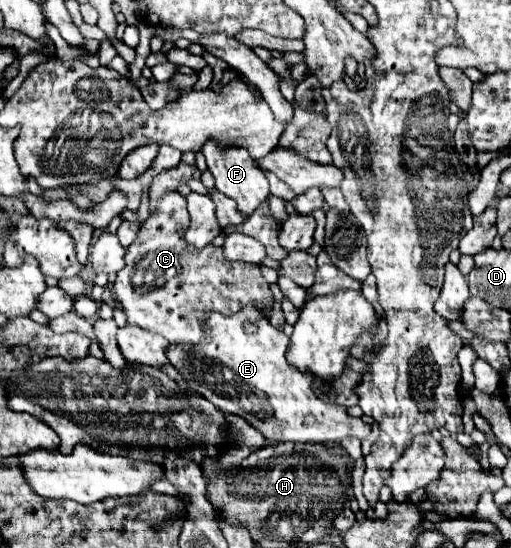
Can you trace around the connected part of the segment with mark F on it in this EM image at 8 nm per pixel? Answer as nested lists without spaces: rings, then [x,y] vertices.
[[[209,140],[209,144],[205,144],[203,148],[203,156],[207,158],[209,172],[215,178],[215,188],[225,196],[233,198],[237,202],[237,210],[243,216],[251,216],[259,208],[259,204],[267,200],[269,182],[245,148],[221,148],[219,144],[213,144],[213,140]]]

